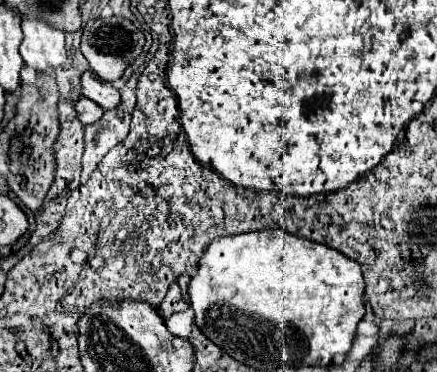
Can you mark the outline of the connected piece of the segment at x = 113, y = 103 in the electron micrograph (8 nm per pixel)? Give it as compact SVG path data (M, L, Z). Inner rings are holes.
M86 70L82 74L82 94L100 104L104 110L114 110L122 102L120 92L110 82L100 80L92 70Z

